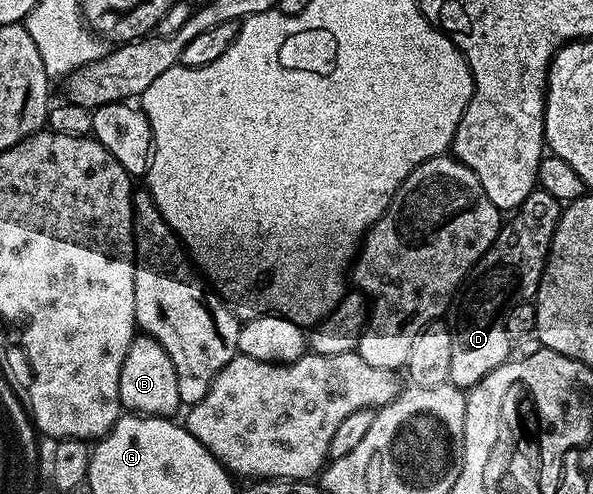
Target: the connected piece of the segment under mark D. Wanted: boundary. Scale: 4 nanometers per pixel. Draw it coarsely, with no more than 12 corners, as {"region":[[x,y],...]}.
{"region":[[536,188],[499,227],[445,315],[450,385],[512,357],[561,204]]}

